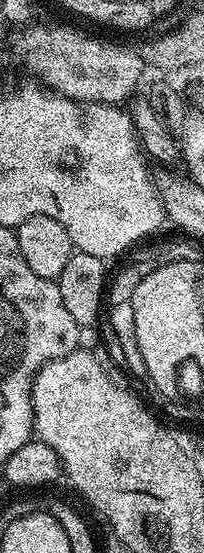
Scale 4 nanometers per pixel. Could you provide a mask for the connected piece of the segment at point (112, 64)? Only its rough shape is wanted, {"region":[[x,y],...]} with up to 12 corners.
{"region":[[74,28],[25,31],[19,54],[59,96],[122,106],[144,63]]}

